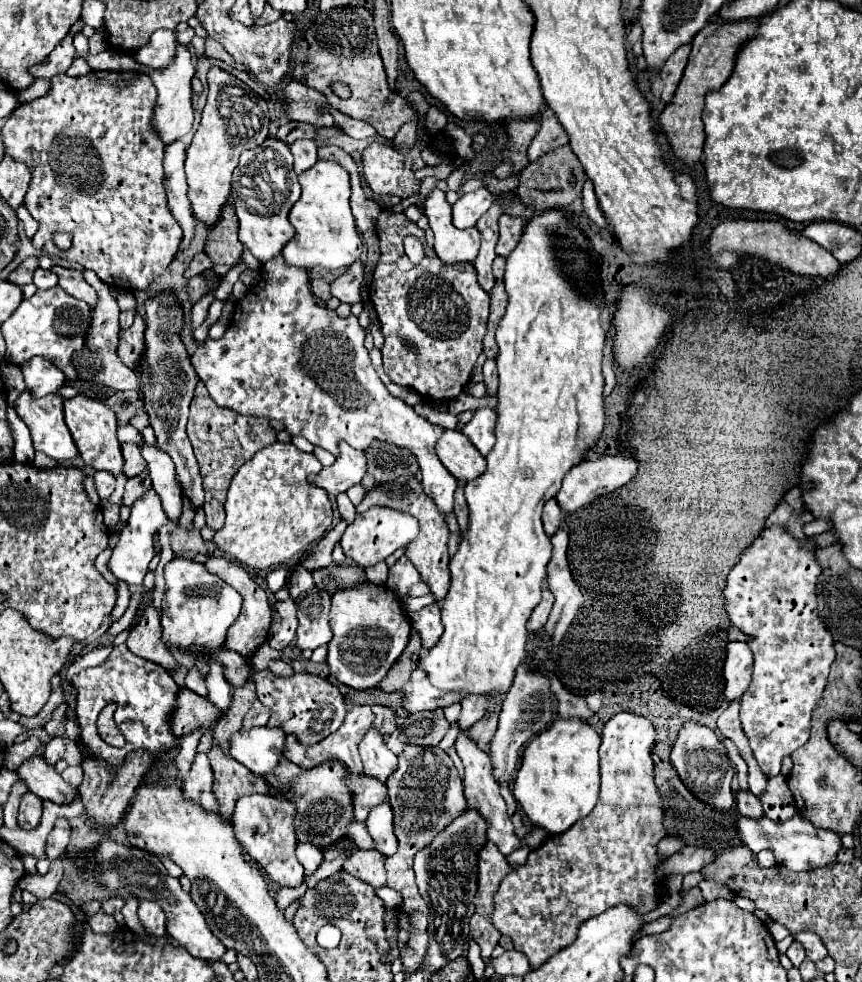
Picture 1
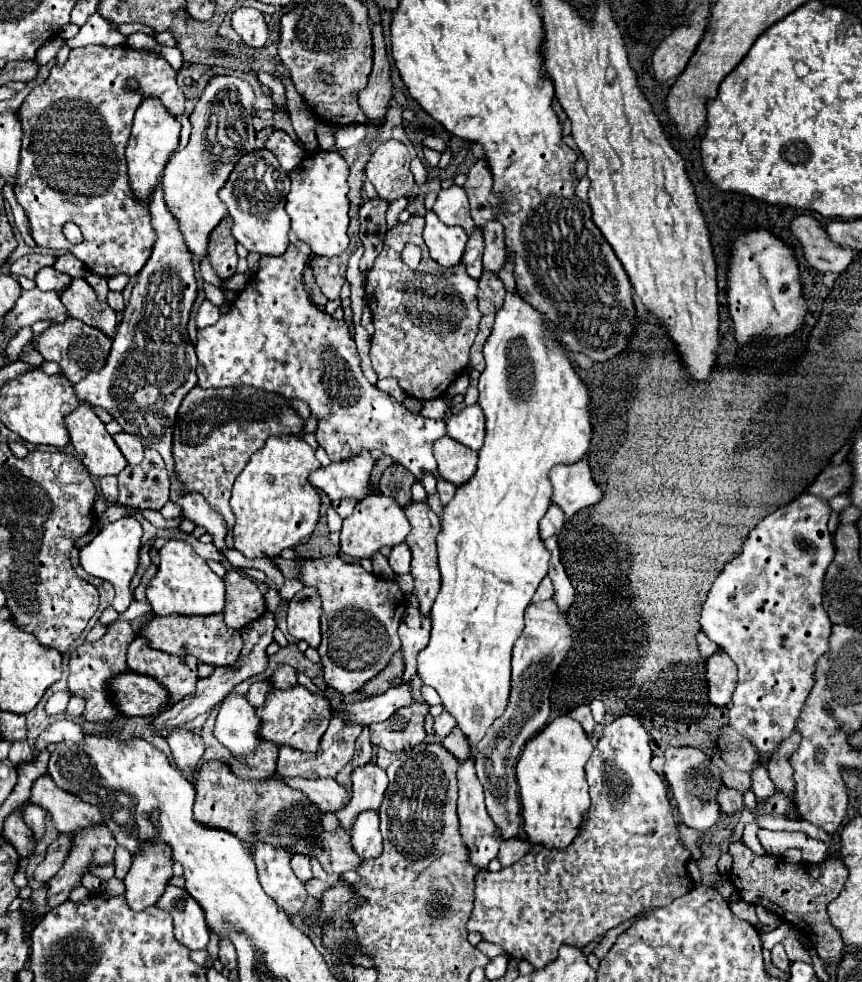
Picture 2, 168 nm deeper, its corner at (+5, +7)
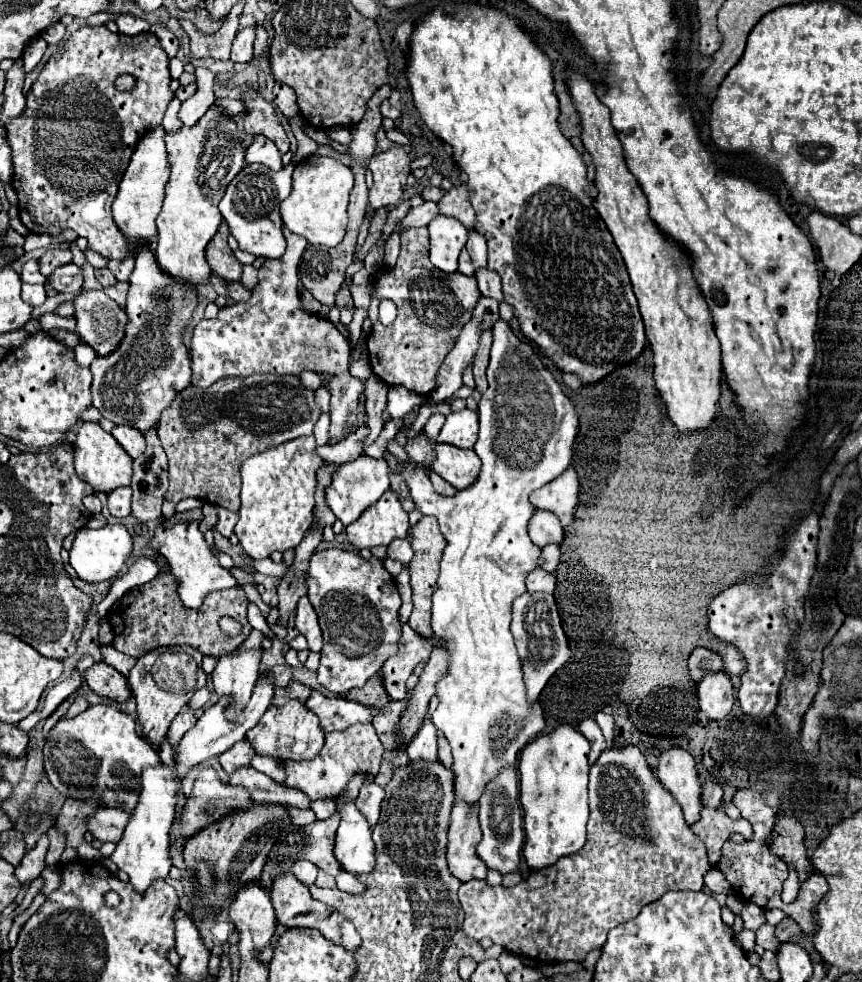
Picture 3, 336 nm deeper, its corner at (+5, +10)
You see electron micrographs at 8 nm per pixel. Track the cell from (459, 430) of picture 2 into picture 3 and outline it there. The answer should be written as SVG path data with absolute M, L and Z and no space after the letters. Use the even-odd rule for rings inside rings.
M463 409L459 413L447 415L447 421L437 437L437 443L455 445L461 449L473 449L479 433L477 413L471 409Z

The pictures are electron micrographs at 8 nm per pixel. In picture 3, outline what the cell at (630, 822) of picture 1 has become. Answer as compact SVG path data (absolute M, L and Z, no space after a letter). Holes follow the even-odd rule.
M637 745L613 747L613 749L605 749L601 753L601 757L597 759L597 763L591 767L591 777L589 777L589 809L591 809L591 817L589 817L589 823L587 823L587 843L585 843L585 847L581 851L577 851L577 853L573 853L569 857L559 859L551 867L545 867L541 871L533 871L525 881L521 881L519 885L515 885L511 889L505 889L501 885L489 887L485 881L469 881L469 883L463 883L459 887L459 903L461 903L463 913L465 913L465 921L463 921L465 935L469 935L471 939L477 939L477 941L483 939L483 937L489 937L495 945L501 945L509 953L525 955L525 957L531 957L531 959L535 959L539 963L545 963L545 965L565 963L565 961L583 961L585 955L591 949L601 949L603 947L605 937L607 937L607 933L613 927L635 919L645 905L661 899L667 891L701 891L703 889L703 875L711 869L705 845L703 845L703 841L699 837L693 835L693 831L689 829L689 825L685 825L681 807L677 807L677 803L673 801L673 797L669 795L669 791L657 781L657 777L649 769L649 765L647 765L647 761L645 761L645 757L643 757L643 753L641 753L641 749Z

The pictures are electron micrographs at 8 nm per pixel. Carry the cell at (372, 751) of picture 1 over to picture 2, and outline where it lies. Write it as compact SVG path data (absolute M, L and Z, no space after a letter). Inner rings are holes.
M373 760L369 764L357 766L351 774L351 780L353 780L353 798L347 804L345 810L335 812L335 816L341 822L341 828L347 834L351 834L353 820L359 816L359 812L379 808L379 804L383 800L383 794L385 794L385 788L389 784L387 770L381 768Z

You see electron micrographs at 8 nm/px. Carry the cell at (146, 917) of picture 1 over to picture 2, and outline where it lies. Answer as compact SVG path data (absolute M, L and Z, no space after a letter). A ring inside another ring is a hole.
M149 844L145 852L139 852L133 858L133 864L125 876L125 898L129 908L141 912L155 906L171 876L169 848Z

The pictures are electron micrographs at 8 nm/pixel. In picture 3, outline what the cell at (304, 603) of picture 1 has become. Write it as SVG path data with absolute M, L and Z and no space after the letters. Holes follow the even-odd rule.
M301 597L299 603L297 603L297 609L295 609L295 627L307 637L311 651L319 651L323 647L321 627L317 623L317 613L315 613L315 609L309 603L307 597Z

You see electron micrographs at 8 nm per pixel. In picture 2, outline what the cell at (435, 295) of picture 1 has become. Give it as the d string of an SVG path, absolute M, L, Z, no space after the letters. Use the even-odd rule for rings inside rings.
M411 216L407 222L397 222L393 228L389 228L389 230L387 230L387 236L385 236L385 246L383 246L381 254L377 256L373 268L367 272L367 280L365 280L365 300L367 300L367 306L369 306L371 314L373 314L373 324L375 324L375 334L373 334L373 338L371 338L371 362L373 362L373 370L377 372L379 378L389 378L389 376L391 376L391 378L397 378L399 386L401 386L409 396L413 396L413 398L417 398L417 400L421 400L421 402L431 400L431 398L445 396L449 384L451 384L461 372L465 372L465 368L469 366L469 348L471 348L471 344L473 344L473 340L475 340L475 336L477 336L477 326L479 326L479 320L481 320L479 302L477 302L477 280L473 280L473 278L465 272L465 264L463 264L463 262L459 262L459 264L455 264L455 266L451 266L451 268L441 268L437 262L433 262L433 260L429 258L427 246L425 246L423 236L421 236L423 226L425 226L425 220L423 220L421 216ZM407 242L413 242L413 244L417 244L417 246L423 250L423 258L421 258L417 270L411 270L411 268L403 262L403 258L401 258L401 252L403 252L403 248L405 248Z

